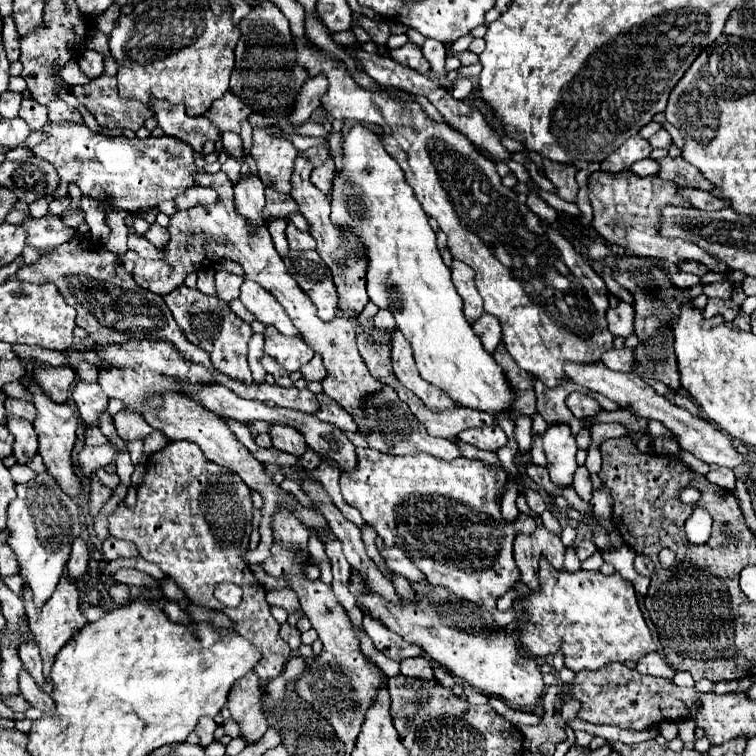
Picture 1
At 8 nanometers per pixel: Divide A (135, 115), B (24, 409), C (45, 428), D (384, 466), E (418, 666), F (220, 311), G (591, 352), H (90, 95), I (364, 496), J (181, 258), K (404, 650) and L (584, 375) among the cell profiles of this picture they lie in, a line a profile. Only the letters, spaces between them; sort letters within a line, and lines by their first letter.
A H
B
C
D I
E
F
G
J
K
L

